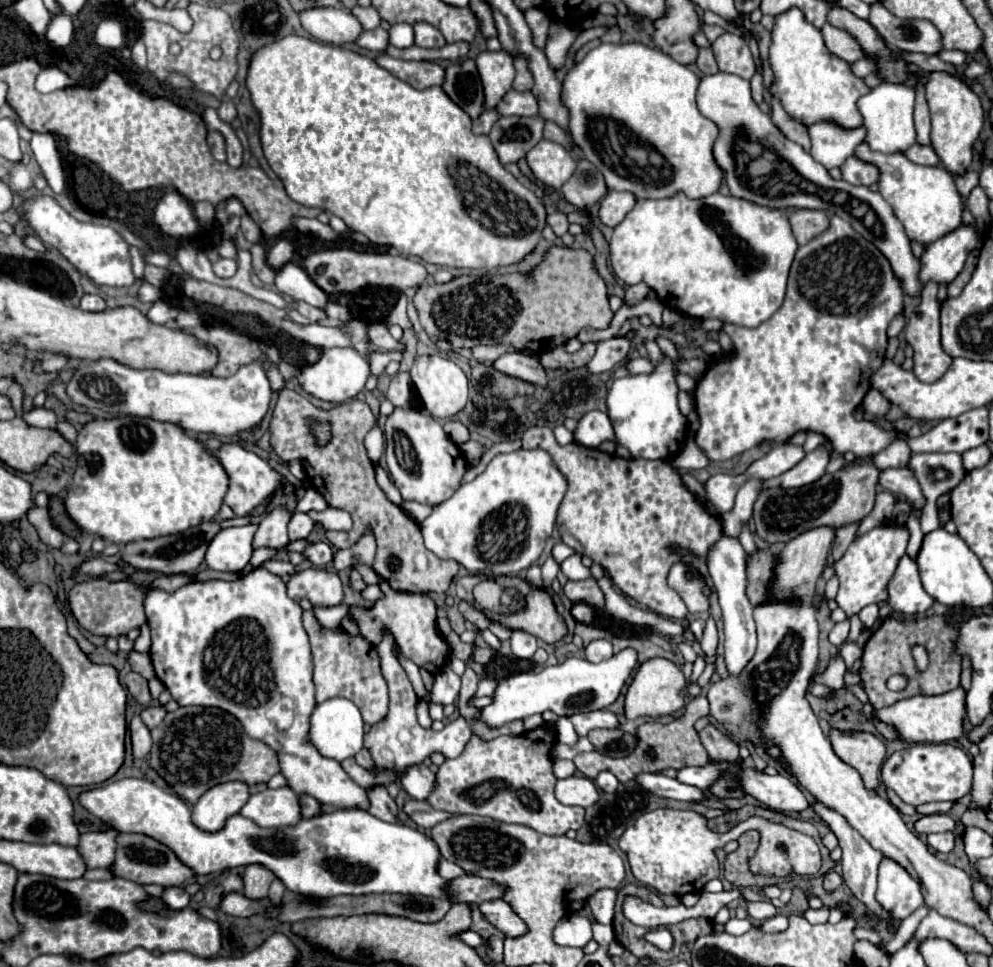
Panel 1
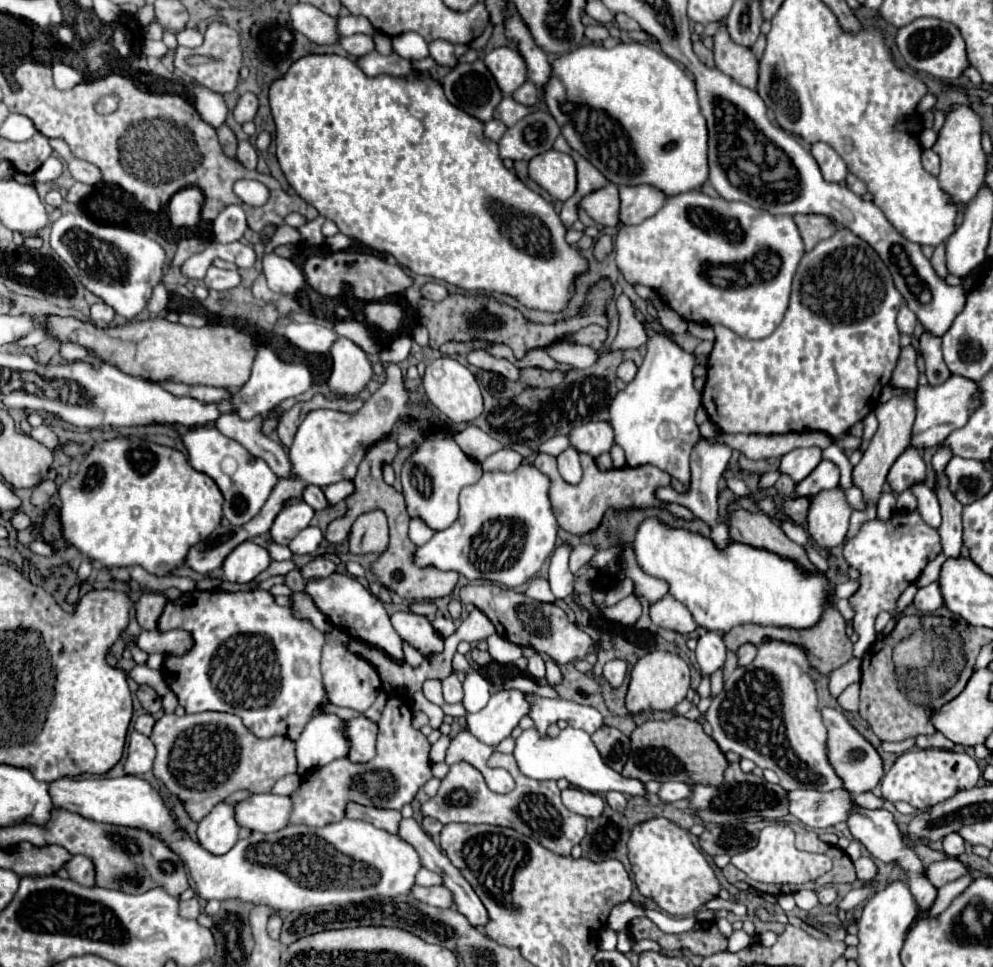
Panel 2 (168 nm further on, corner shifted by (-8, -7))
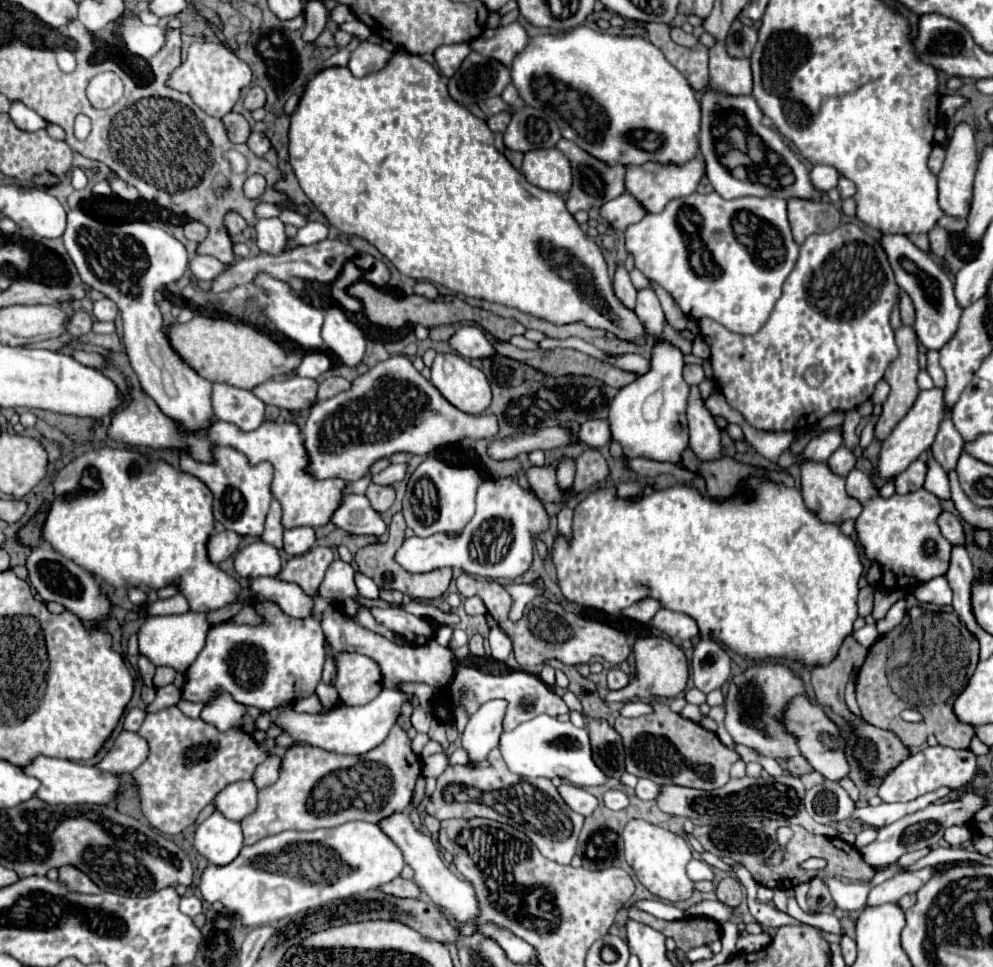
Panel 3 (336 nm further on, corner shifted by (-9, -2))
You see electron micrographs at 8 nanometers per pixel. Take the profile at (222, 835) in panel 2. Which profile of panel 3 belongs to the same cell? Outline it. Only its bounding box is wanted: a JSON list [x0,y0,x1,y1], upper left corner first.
[195,810,243,864]

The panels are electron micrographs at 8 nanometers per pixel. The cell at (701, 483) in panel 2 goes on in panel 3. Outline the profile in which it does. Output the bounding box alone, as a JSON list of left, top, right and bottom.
[687,386,721,462]

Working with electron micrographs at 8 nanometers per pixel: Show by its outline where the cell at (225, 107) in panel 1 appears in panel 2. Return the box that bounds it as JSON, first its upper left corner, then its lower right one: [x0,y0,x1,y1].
[234,93,258,123]

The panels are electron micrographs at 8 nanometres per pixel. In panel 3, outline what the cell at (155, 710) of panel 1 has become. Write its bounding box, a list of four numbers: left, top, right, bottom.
[123,708,147,732]

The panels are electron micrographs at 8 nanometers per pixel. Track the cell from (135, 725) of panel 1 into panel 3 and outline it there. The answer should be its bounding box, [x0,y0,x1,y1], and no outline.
[97,730,149,774]

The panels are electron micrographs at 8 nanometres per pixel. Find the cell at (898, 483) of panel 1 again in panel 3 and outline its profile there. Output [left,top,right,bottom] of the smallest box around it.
[939,512,965,544]

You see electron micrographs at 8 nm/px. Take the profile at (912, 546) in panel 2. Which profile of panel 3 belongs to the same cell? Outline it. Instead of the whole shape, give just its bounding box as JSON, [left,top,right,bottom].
[845,468,951,590]

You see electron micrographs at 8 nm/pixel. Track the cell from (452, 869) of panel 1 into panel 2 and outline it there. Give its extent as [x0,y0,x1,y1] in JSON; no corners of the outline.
[416,869,442,887]

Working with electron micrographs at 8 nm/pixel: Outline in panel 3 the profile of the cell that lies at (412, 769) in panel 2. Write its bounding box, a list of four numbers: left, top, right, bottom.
[241,722,419,844]

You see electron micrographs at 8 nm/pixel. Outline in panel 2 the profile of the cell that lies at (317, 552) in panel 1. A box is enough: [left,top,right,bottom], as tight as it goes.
[300,557,336,581]

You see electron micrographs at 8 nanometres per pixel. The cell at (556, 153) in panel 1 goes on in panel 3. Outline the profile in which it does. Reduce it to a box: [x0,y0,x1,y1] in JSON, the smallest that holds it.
[523,148,571,194]

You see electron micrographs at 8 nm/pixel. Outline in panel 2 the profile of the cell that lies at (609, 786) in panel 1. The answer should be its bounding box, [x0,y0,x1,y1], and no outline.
[606,791,626,811]

